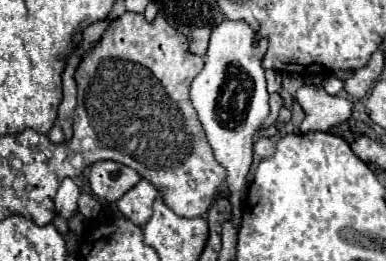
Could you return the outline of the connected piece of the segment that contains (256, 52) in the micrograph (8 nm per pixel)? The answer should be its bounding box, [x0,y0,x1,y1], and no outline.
[191,20,269,226]

